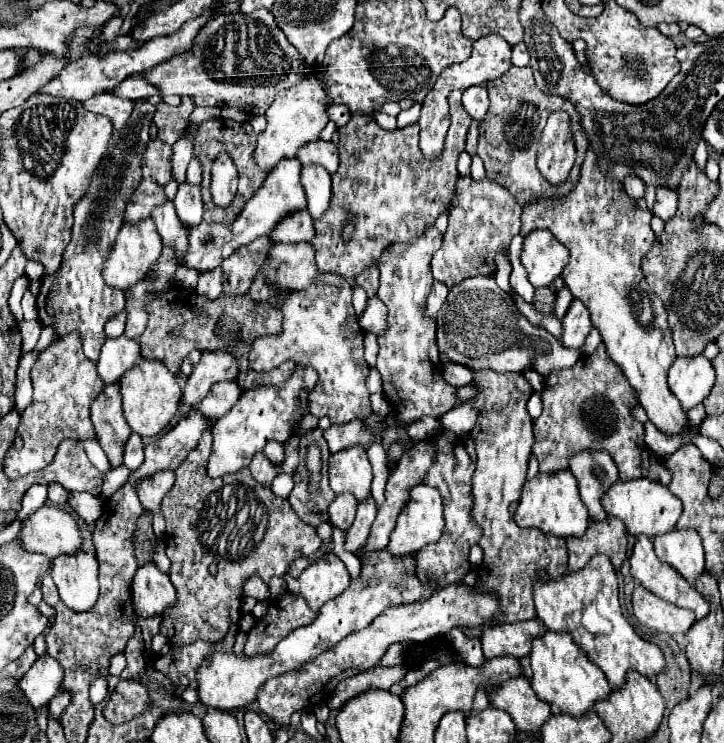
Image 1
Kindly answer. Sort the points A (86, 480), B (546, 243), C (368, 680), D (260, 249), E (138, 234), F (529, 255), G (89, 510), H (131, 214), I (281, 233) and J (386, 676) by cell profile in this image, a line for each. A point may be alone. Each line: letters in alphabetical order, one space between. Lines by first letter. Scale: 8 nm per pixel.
A
B F
C J
D
E
G
H
I

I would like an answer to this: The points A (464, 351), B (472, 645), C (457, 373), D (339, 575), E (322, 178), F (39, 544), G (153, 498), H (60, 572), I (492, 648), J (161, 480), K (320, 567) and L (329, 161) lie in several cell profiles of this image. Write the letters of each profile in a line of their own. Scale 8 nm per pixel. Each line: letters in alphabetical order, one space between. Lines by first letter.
A
B
C
D K
E
F
G J
H
I
L

